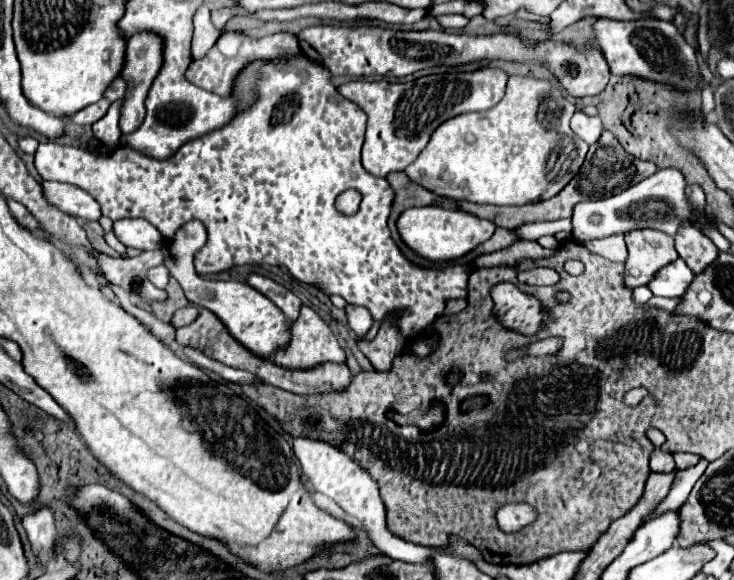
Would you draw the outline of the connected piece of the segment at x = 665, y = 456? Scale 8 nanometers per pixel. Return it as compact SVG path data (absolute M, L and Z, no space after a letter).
M656 448L656 452L650 456L650 470L652 472L672 472L674 466L674 458L668 452L662 452L660 448Z

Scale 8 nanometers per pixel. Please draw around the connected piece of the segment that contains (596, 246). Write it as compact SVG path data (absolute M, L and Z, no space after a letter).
M602 238L602 240L584 242L584 246L590 252L594 252L598 256L604 256L612 262L625 262L628 256L624 238Z

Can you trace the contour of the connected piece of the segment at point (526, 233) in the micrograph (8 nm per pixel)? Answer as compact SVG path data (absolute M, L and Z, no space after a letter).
M571 218L560 219L551 222L525 224L516 229L516 234L518 234L519 239L536 241L542 236L555 235L560 231L571 233Z

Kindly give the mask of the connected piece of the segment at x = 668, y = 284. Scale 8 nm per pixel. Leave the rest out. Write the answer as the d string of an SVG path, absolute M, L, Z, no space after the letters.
M676 260L662 270L656 272L656 276L650 280L648 288L654 292L654 296L666 296L666 298L680 298L688 290L694 274L684 264L684 260Z

